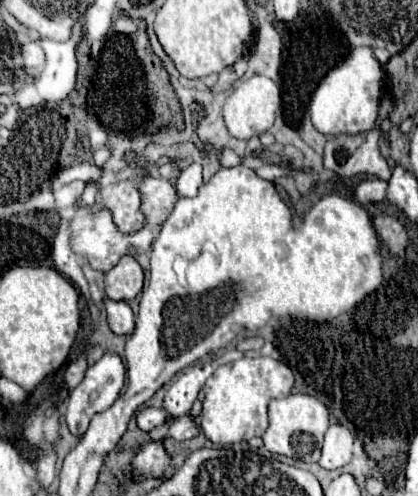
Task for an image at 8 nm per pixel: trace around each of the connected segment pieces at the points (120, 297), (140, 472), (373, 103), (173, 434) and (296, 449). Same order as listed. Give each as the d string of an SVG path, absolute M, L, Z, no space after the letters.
M133 255L121 257L121 261L105 275L105 293L113 301L129 301L143 287L143 269Z
M157 441L145 445L133 459L135 479L163 477L167 469L169 469L169 455L163 451L163 445Z
M371 47L353 49L343 63L339 63L323 77L323 81L313 93L308 112L315 129L325 135L341 133L353 135L373 129L381 103L381 79L383 69L375 59L373 49Z
M185 415L185 417L179 417L177 421L169 423L169 429L167 429L167 437L175 439L175 441L183 441L183 439L193 439L199 435L199 425L197 425L197 419L191 417L191 415Z
M289 395L285 399L273 399L269 403L269 427L263 435L265 447L271 453L301 459L305 463L315 463L321 457L323 435L329 429L329 409L311 395Z

